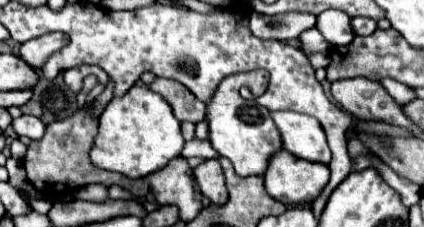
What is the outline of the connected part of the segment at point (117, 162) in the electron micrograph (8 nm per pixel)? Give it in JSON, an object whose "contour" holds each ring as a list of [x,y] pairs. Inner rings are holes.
{"contour":[[[132,86],[122,98],[112,98],[104,108],[90,160],[98,168],[120,172],[128,178],[142,178],[178,158],[182,148],[184,138],[180,122],[174,118],[170,104],[148,88]]]}

